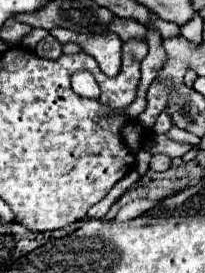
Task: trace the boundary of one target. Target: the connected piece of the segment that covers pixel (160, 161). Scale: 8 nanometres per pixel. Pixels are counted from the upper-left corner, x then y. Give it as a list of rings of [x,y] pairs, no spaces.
[[[152,155],[150,161],[150,171],[166,171],[172,165],[172,157],[168,155]]]

